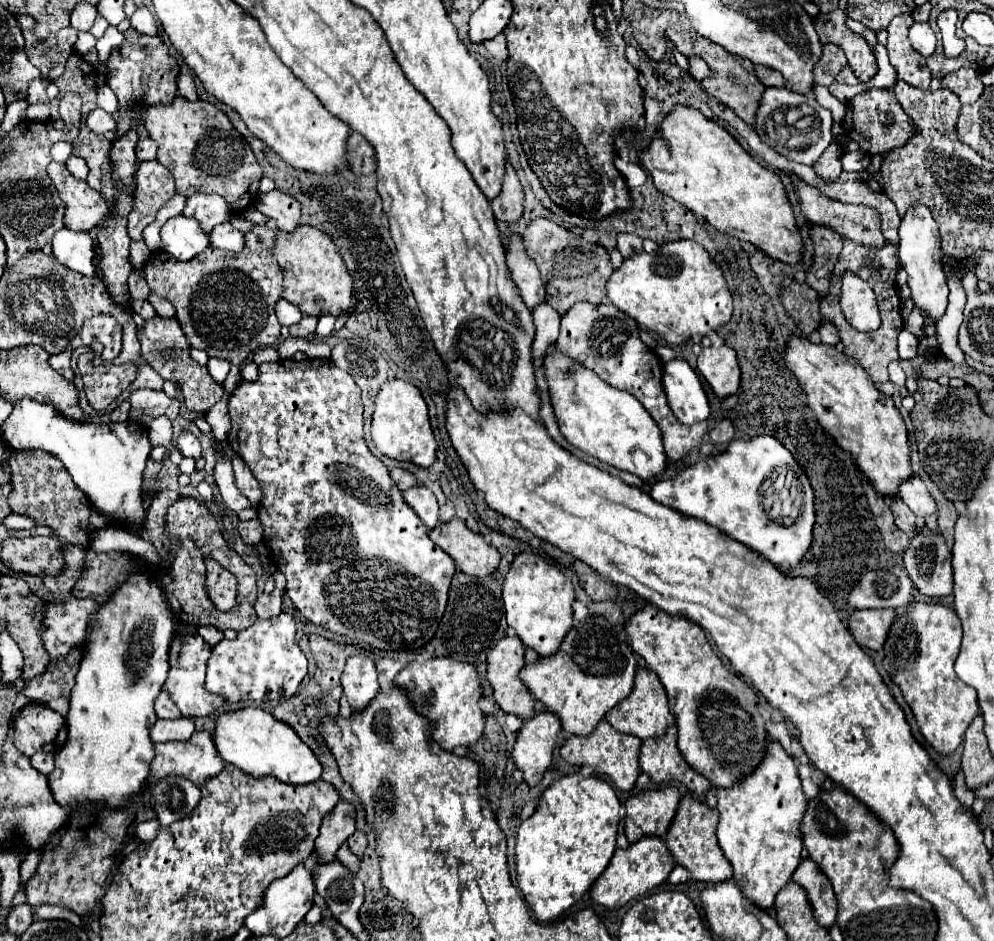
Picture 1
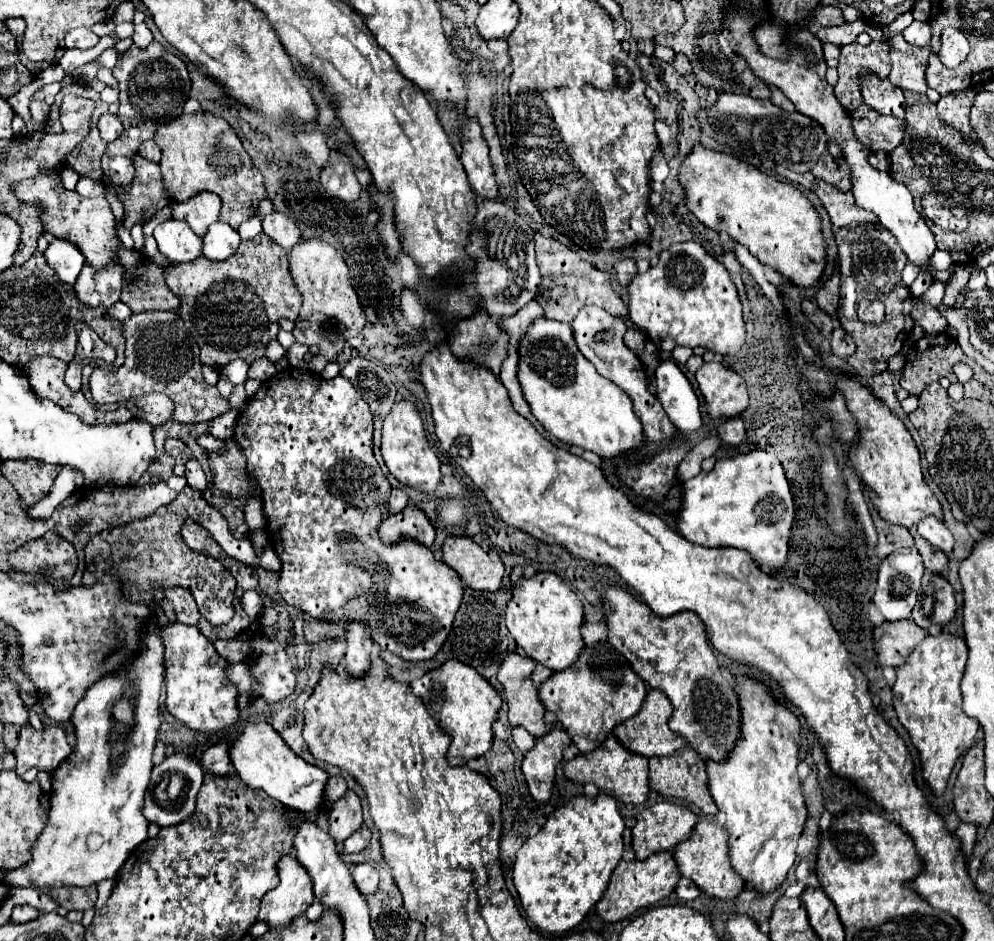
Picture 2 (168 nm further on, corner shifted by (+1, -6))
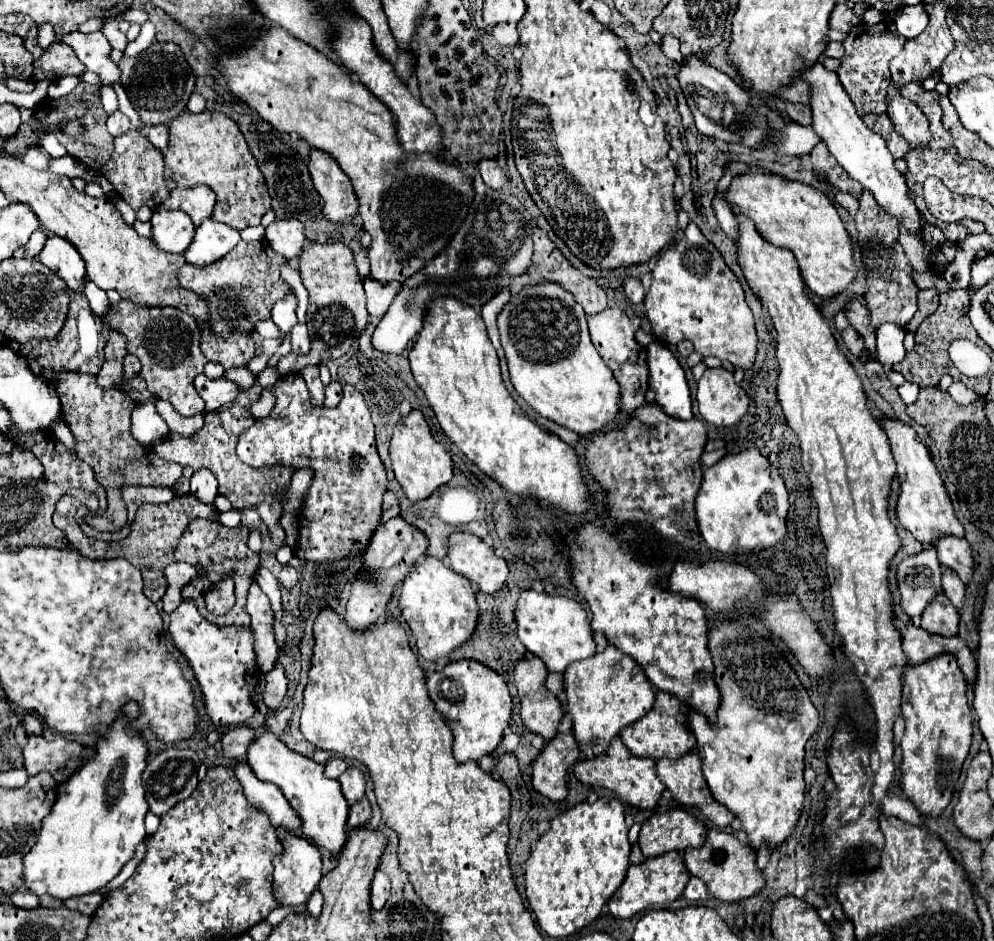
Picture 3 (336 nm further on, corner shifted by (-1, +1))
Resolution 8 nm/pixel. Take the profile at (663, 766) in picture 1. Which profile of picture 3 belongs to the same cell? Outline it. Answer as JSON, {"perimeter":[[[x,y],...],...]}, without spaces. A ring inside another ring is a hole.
{"perimeter":[[[697,751],[685,753],[679,759],[659,759],[657,775],[679,803],[699,807],[703,815],[717,827],[731,823],[733,813],[717,803],[707,787],[707,781],[701,773],[701,757]]]}

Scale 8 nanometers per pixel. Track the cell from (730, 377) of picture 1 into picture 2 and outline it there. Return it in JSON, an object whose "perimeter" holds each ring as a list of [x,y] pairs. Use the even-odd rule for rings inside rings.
{"perimeter":[[[705,362],[695,378],[705,398],[705,410],[713,420],[735,418],[747,408],[749,394],[737,372],[727,370],[719,362]]]}

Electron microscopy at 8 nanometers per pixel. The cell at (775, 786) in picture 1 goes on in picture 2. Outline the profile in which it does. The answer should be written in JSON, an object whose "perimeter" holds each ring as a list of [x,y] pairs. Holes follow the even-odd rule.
{"perimeter":[[[737,674],[733,690],[737,690],[741,704],[741,740],[723,762],[705,760],[707,784],[717,808],[725,814],[733,868],[759,892],[773,892],[795,862],[797,840],[807,820],[797,776],[801,720],[779,704],[757,678]]]}

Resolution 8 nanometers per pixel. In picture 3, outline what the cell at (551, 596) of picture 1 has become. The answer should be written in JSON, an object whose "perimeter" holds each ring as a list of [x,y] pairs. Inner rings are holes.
{"perimeter":[[[533,589],[521,591],[517,609],[515,609],[515,623],[521,643],[543,663],[549,671],[563,673],[569,663],[587,659],[595,653],[595,641],[593,641],[593,629],[587,619],[587,611],[569,597],[563,595],[549,595],[545,591],[537,593]]]}

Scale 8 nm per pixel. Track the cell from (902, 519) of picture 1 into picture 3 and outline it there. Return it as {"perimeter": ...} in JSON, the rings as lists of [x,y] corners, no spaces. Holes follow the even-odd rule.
{"perimeter":[[[941,565],[941,581],[943,581],[943,593],[951,599],[951,603],[953,603],[957,609],[961,609],[965,585],[963,585],[963,581],[959,579],[959,575],[957,575],[953,569]]]}

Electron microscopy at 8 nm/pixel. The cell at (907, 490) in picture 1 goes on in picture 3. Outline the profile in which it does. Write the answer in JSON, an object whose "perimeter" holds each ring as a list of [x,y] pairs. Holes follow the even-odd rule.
{"perimeter":[[[945,535],[939,537],[937,541],[933,541],[935,551],[939,555],[939,561],[947,567],[951,567],[953,571],[957,571],[957,575],[961,577],[963,583],[967,583],[973,575],[973,557],[971,557],[971,547],[965,539],[961,537],[953,537],[953,535]]]}

